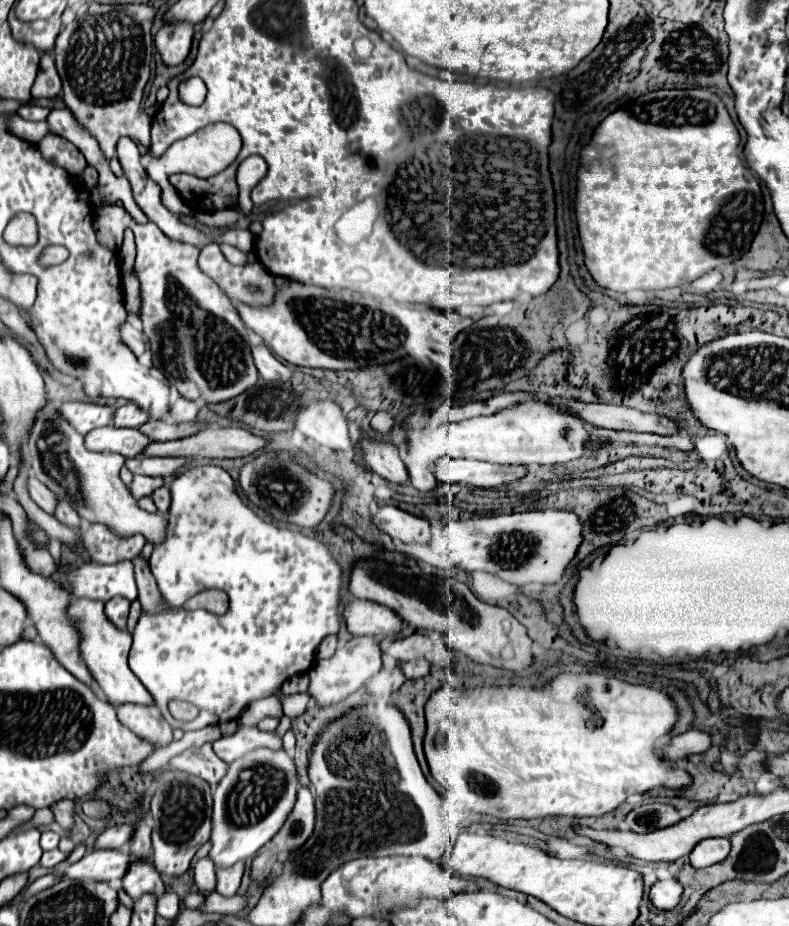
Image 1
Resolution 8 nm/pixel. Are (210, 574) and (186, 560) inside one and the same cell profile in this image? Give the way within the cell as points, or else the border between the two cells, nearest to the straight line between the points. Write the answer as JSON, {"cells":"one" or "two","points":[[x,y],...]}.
{"cells":"one","points":[[200,566]]}

